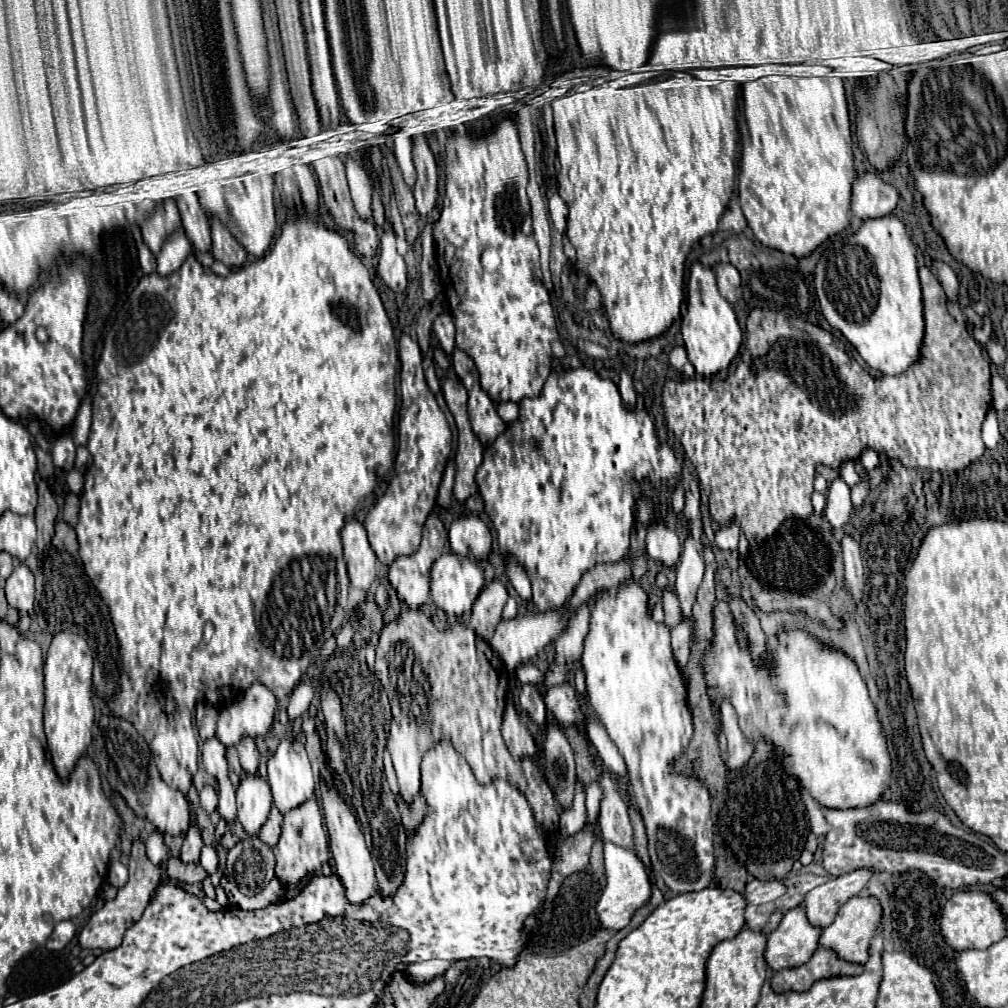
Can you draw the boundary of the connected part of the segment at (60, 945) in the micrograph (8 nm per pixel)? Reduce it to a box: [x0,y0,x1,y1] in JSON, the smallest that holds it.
[46,921,76,951]

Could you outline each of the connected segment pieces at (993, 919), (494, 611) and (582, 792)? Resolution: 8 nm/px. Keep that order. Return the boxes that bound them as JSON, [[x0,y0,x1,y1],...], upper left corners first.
[[940,891,1006,951],[472,579,508,641],[560,779,588,835]]

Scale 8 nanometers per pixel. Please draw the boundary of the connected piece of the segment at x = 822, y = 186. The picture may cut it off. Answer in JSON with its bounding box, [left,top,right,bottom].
[738,75,856,255]

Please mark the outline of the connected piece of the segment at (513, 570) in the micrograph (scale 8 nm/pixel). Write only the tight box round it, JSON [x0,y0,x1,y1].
[506,559,532,599]

